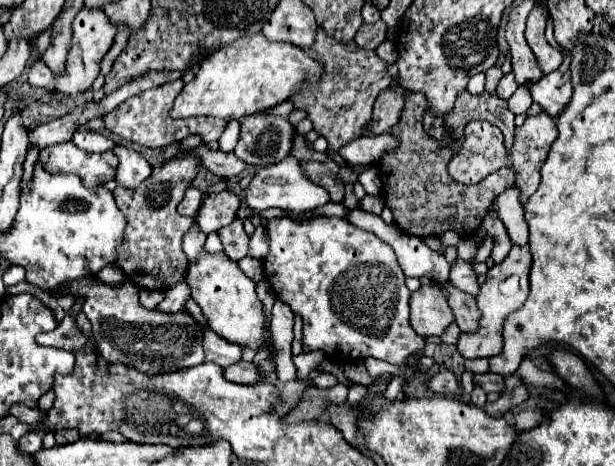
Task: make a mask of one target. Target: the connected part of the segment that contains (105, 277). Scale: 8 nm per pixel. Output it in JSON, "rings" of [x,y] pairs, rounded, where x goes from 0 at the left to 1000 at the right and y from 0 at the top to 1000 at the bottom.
{"rings":[[[185,564],[176,569],[176,573],[169,573],[169,577],[163,577],[156,586],[156,594],[163,603],[169,603],[169,607],[195,607],[195,603],[205,599],[205,590],[195,582],[195,573],[185,573]]]}

